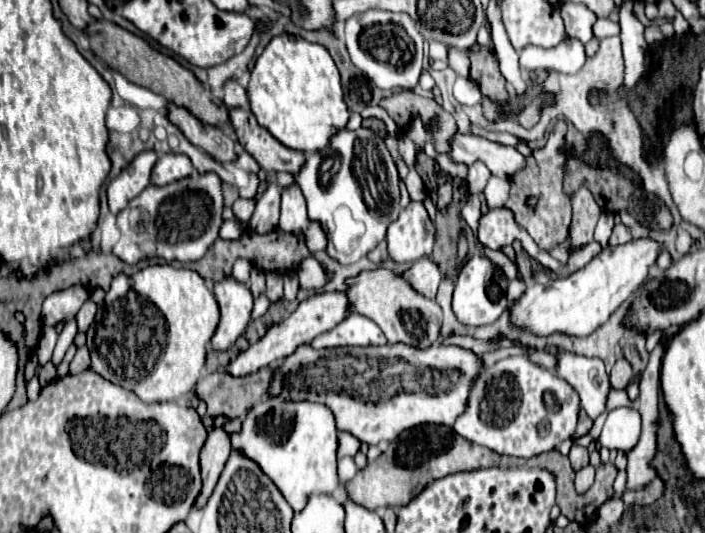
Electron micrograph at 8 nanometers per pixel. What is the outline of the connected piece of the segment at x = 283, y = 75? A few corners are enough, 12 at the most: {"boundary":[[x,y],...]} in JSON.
{"boundary":[[281,33],[251,69],[257,123],[327,147],[349,119],[323,45]]}

